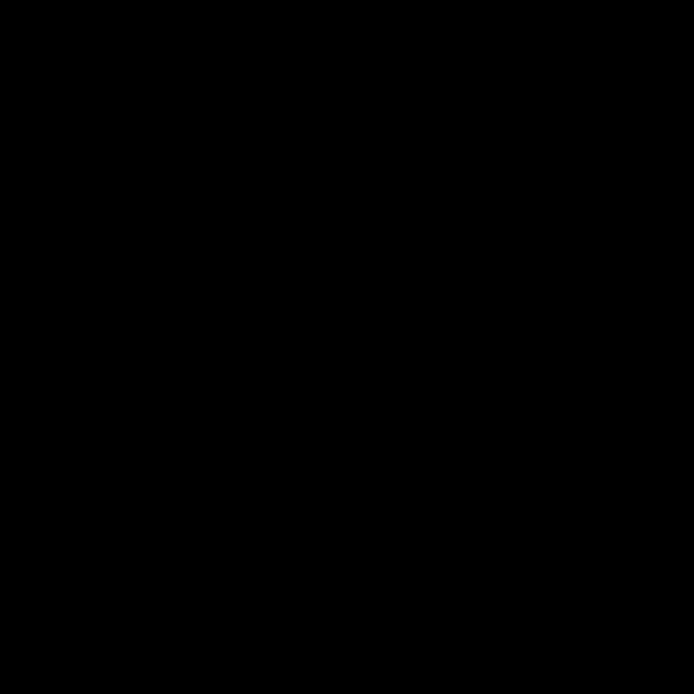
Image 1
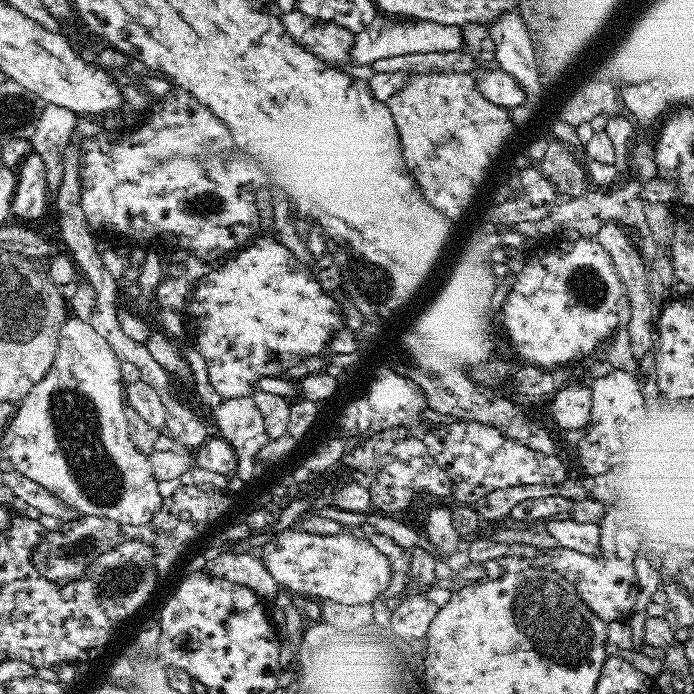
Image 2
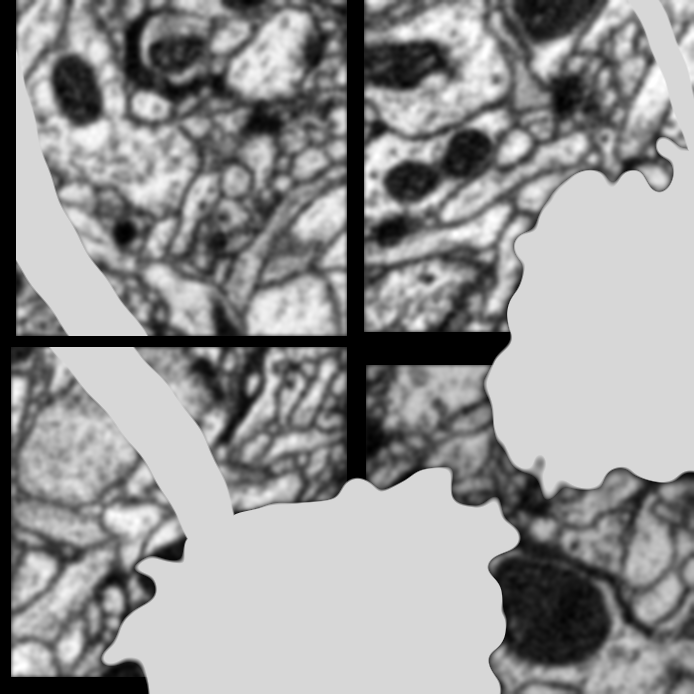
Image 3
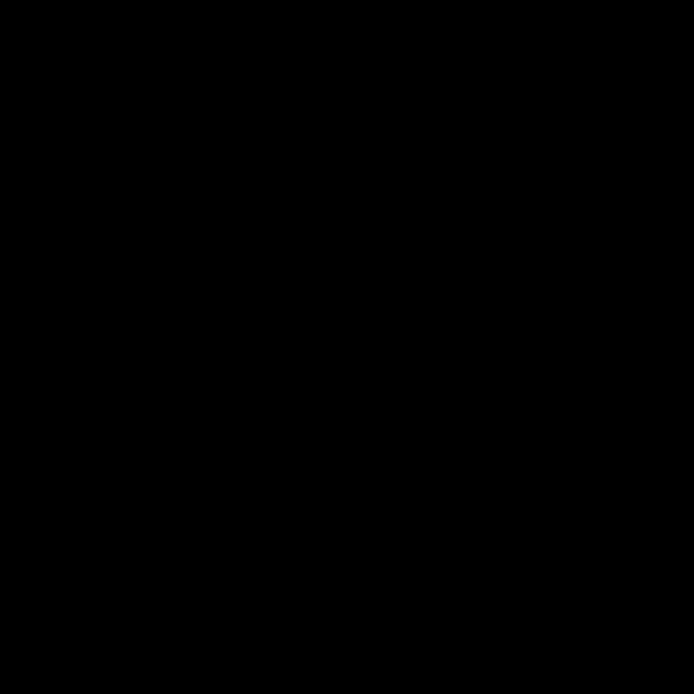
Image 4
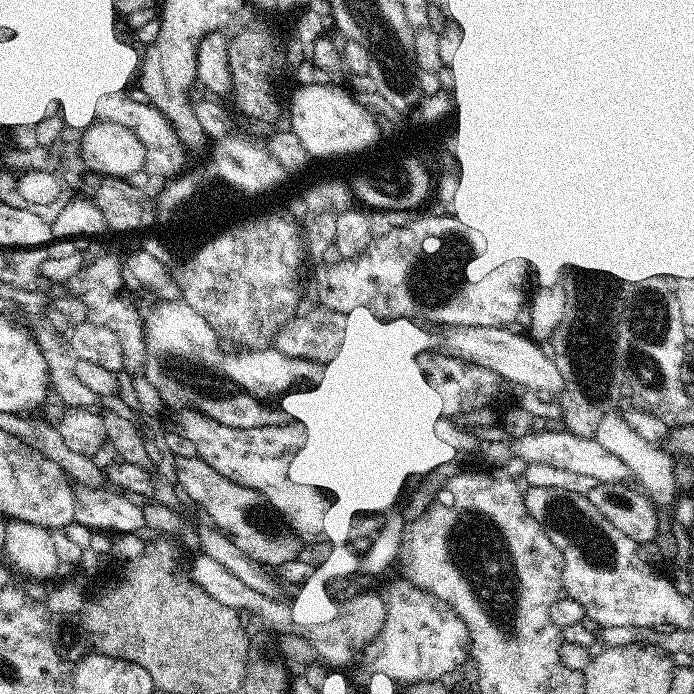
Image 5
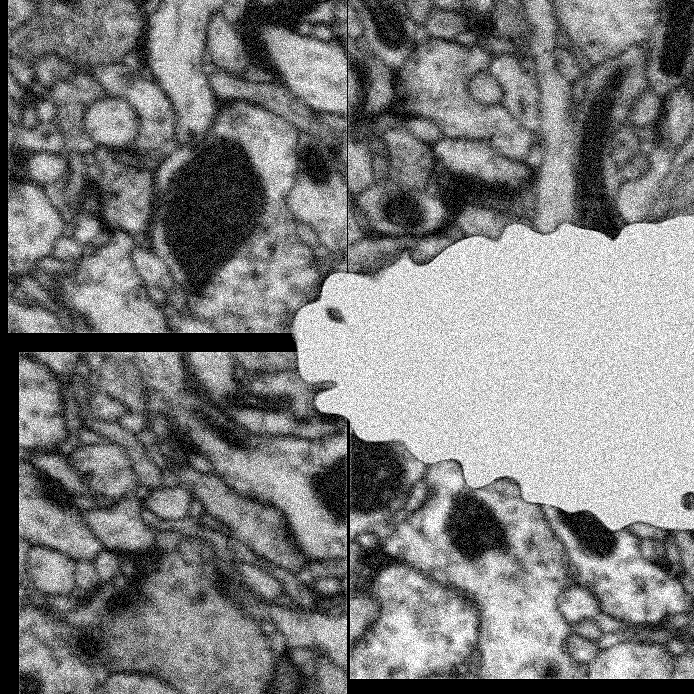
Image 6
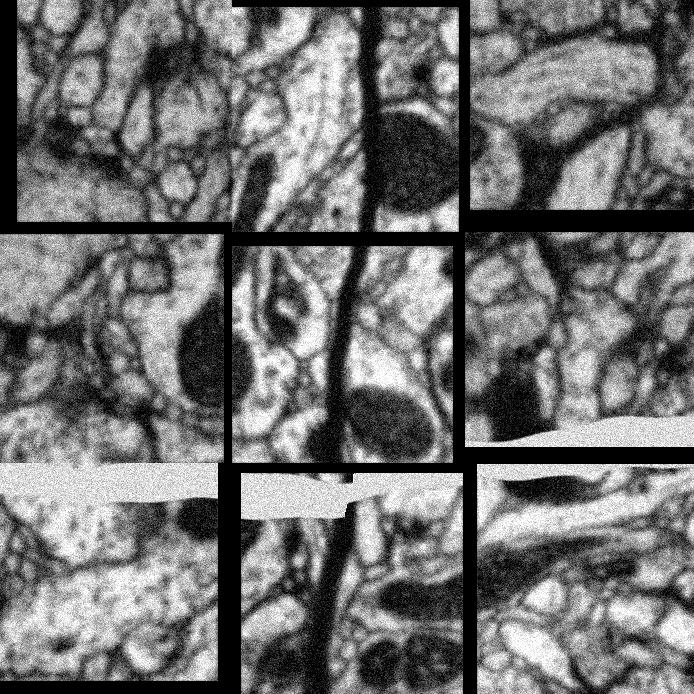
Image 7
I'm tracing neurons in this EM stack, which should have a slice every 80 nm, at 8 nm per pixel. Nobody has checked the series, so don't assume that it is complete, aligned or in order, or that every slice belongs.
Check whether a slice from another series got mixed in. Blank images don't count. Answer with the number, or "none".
2

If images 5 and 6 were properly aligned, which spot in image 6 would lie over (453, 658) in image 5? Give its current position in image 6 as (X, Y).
(457, 647)

